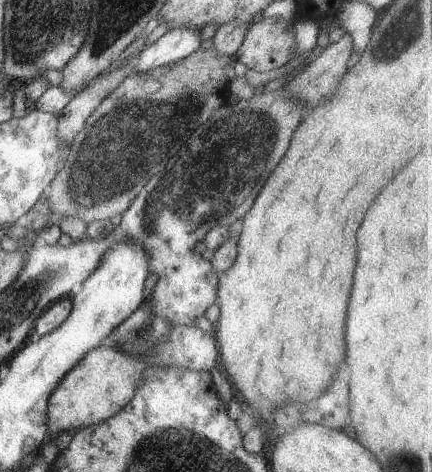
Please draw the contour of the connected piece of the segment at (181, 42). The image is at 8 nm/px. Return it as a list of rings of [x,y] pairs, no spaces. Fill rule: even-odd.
[[[178,27],[170,29],[157,41],[141,51],[136,58],[134,74],[146,73],[156,67],[166,67],[170,63],[182,61],[199,49],[202,38],[200,29],[190,29],[190,27]]]

